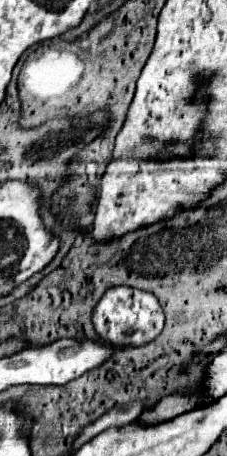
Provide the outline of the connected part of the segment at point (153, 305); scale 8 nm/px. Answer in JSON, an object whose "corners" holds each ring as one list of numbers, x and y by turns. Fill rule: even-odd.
{"corners":[[110,288,102,300,96,304,94,314,92,314,92,322,94,328,98,332,98,336,110,340,112,344,124,344,124,346,142,346,146,342,150,342,152,338,156,338,162,328,164,328,164,312,158,304,158,300,144,290,136,290,136,288],[128,330,134,330,134,334,126,334]]}

